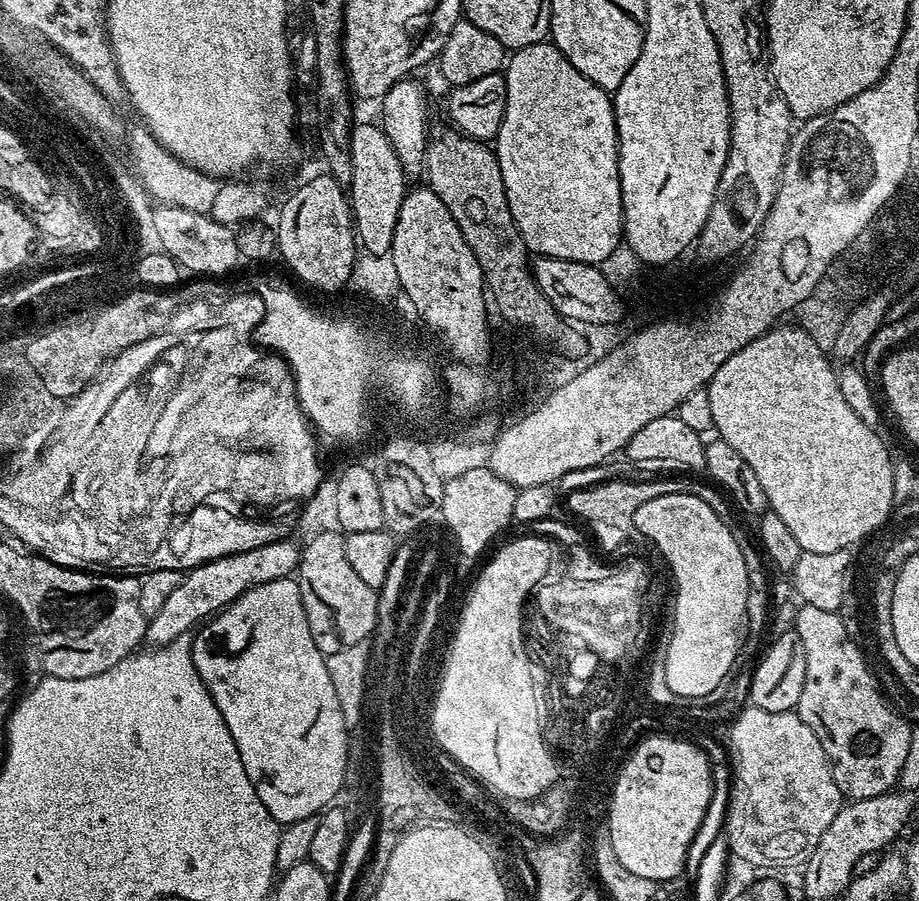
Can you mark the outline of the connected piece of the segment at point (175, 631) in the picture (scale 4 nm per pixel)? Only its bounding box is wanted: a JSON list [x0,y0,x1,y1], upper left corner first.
[147,538,302,646]

